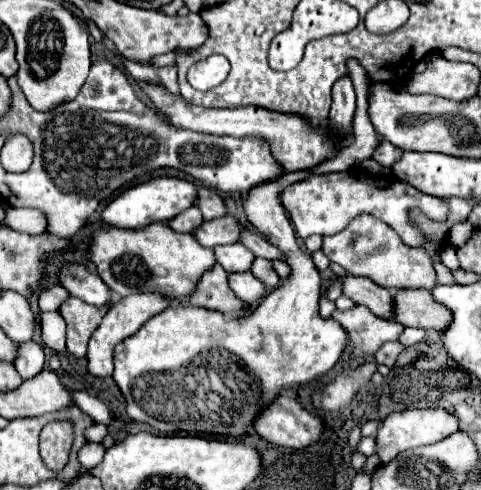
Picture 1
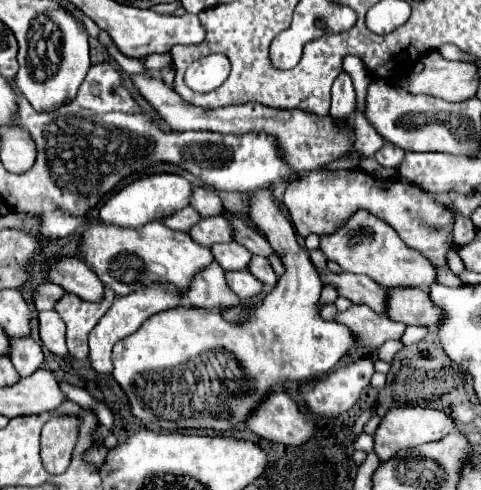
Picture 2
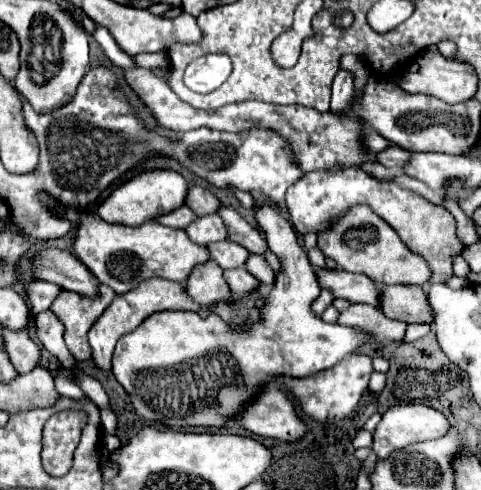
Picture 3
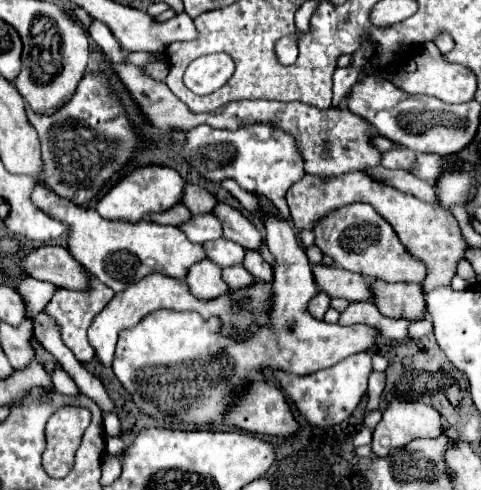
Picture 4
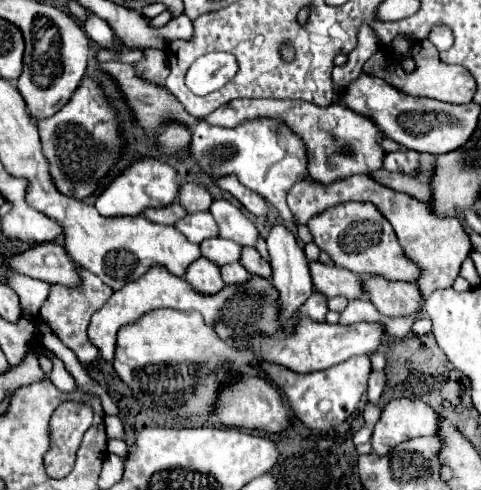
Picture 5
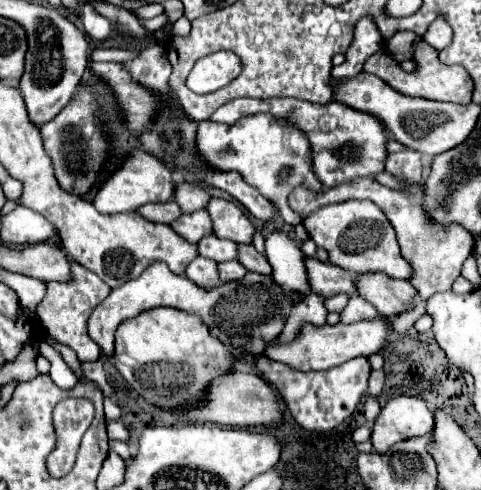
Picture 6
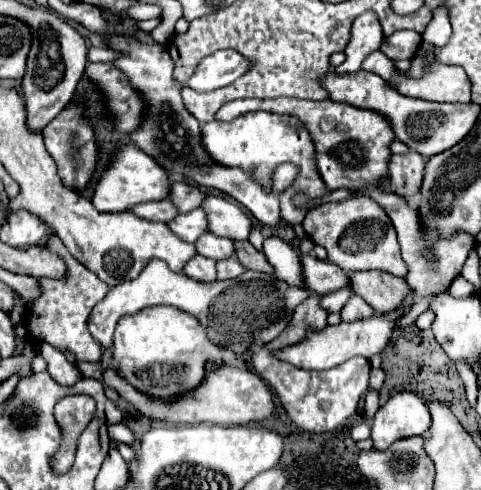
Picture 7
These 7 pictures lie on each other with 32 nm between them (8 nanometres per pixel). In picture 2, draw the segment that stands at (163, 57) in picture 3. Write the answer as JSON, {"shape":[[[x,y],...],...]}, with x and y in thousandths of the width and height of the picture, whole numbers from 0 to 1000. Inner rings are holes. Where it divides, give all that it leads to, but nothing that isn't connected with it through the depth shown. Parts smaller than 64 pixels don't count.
{"shape":[[[353,108],[316,110],[293,120],[291,127],[295,127],[304,139],[328,145],[358,131],[358,114]]]}

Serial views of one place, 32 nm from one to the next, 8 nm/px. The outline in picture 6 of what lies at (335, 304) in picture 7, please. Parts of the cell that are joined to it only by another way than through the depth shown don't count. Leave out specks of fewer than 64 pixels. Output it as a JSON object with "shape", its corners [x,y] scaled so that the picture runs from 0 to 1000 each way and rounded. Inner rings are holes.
{"shape":[[[686,604],[674,612],[674,624],[682,637],[711,637],[719,616],[723,616],[723,604]]]}

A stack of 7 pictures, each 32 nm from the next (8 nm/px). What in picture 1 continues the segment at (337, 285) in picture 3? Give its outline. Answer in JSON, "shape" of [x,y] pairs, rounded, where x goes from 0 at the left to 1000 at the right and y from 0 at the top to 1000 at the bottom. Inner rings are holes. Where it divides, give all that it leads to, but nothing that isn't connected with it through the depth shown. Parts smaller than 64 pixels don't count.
{"shape":[[[682,563],[690,576],[711,580],[711,600],[723,604],[736,620],[765,624],[782,645],[815,653],[815,592],[778,580],[753,563]]]}

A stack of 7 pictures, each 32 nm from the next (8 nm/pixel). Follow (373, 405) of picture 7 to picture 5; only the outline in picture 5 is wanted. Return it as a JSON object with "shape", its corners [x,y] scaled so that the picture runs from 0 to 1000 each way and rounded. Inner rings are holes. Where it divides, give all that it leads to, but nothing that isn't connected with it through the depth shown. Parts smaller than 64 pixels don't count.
{"shape":[[[761,820],[761,833],[757,833],[757,857],[765,869],[778,869],[790,853],[790,829],[786,824],[773,824],[773,820]]]}

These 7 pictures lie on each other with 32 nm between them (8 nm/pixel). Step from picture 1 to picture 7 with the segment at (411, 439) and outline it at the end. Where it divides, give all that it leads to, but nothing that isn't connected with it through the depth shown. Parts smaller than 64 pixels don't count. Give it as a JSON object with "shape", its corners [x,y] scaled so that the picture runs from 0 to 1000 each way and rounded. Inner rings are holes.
{"shape":[[[832,800],[790,829],[773,861],[778,914],[802,918],[815,902],[881,886],[894,873],[894,841],[873,808],[857,800]]]}

